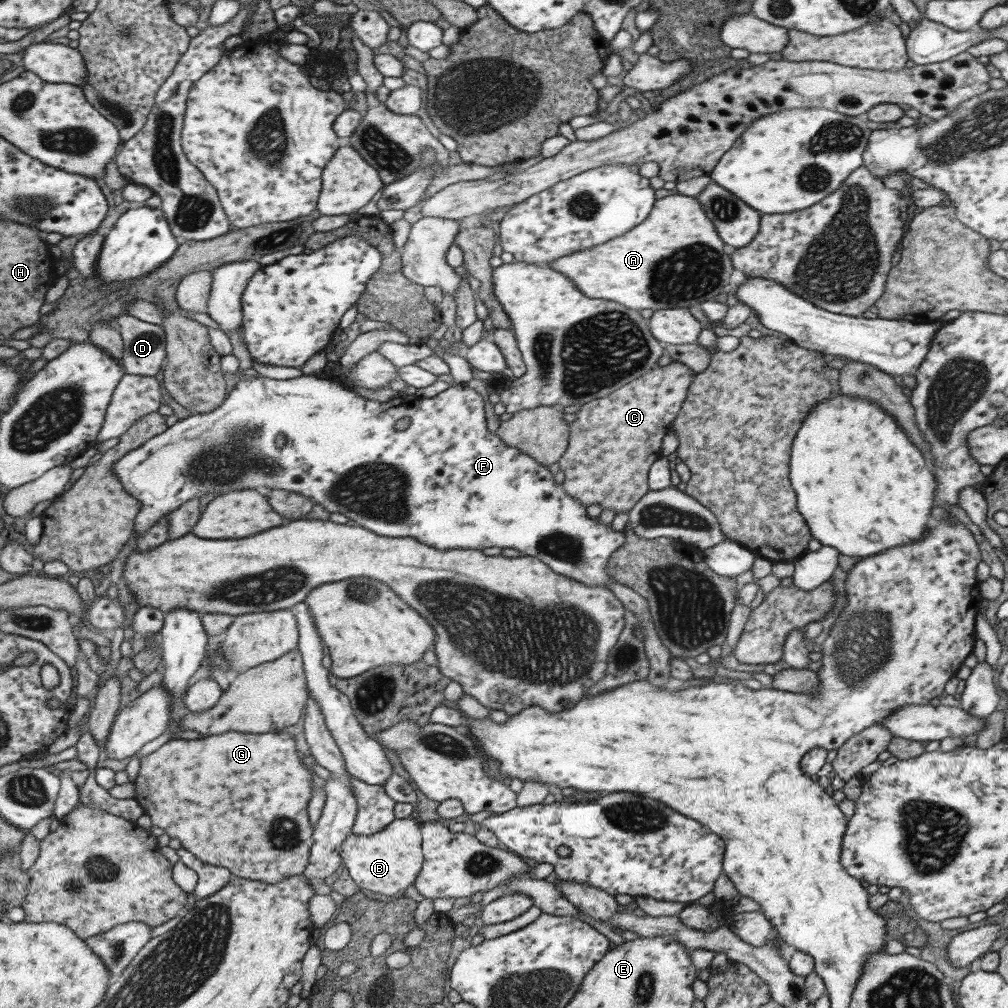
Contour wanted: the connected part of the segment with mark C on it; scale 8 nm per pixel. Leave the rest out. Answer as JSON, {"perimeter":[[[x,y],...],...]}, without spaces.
{"perimeter":[[[671,361],[665,366],[656,366],[603,398],[579,405],[579,409],[574,413],[575,420],[568,424],[567,450],[557,461],[558,470],[563,472],[561,487],[565,494],[584,506],[599,504],[602,510],[611,508],[614,514],[628,512],[639,498],[648,492],[649,467],[661,456],[662,439],[679,413],[694,374],[688,366]]]}

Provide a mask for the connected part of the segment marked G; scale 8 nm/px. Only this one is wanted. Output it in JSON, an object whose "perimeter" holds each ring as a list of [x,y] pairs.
{"perimeter":[[[229,731],[221,734],[200,736],[198,739],[171,739],[162,744],[155,752],[142,756],[139,761],[134,784],[134,799],[150,818],[153,826],[163,829],[170,838],[177,838],[180,846],[195,855],[201,862],[211,866],[226,868],[231,876],[275,884],[282,878],[301,875],[308,863],[310,848],[313,844],[312,826],[308,821],[307,803],[311,796],[311,770],[305,769],[297,752],[294,738],[288,732],[268,731],[261,734]]]}

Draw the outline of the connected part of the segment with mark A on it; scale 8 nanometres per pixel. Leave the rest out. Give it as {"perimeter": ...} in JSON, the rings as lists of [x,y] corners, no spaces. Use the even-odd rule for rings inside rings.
{"perimeter":[[[679,193],[657,199],[651,207],[650,214],[631,232],[579,252],[565,254],[547,262],[553,270],[564,274],[572,284],[575,284],[589,298],[605,298],[617,304],[625,304],[633,310],[649,308],[652,311],[668,309],[669,307],[685,308],[699,306],[702,302],[711,301],[717,294],[726,292],[729,286],[729,276],[733,272],[731,254],[725,252],[724,242],[715,232],[713,223],[703,214],[695,197]],[[663,266],[665,280],[659,282],[659,268]]]}

